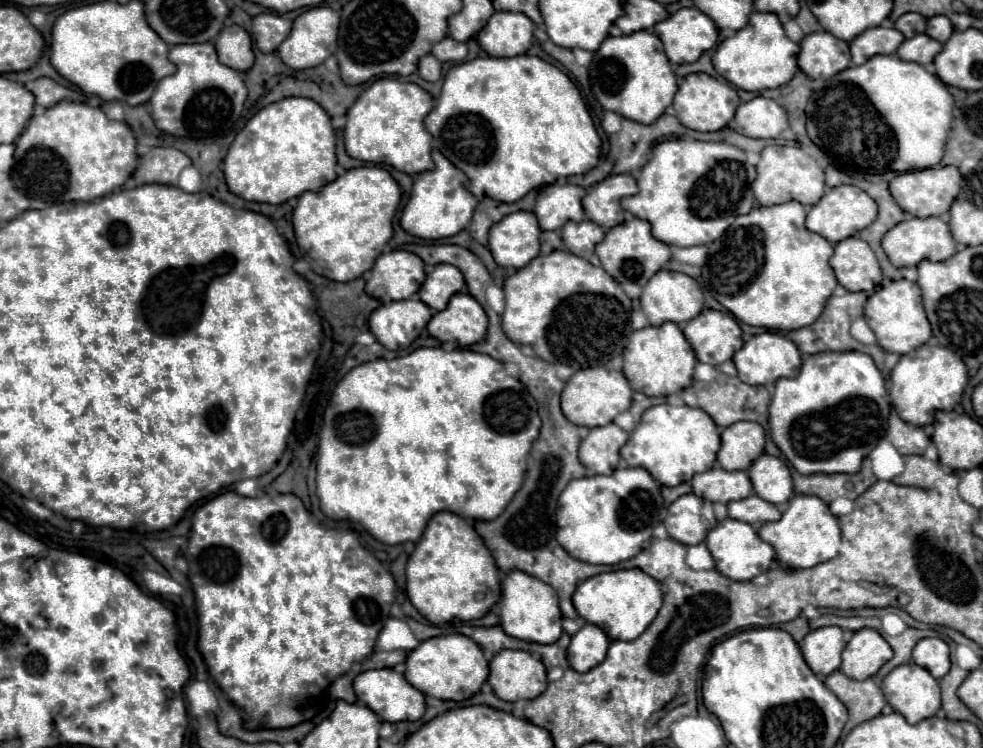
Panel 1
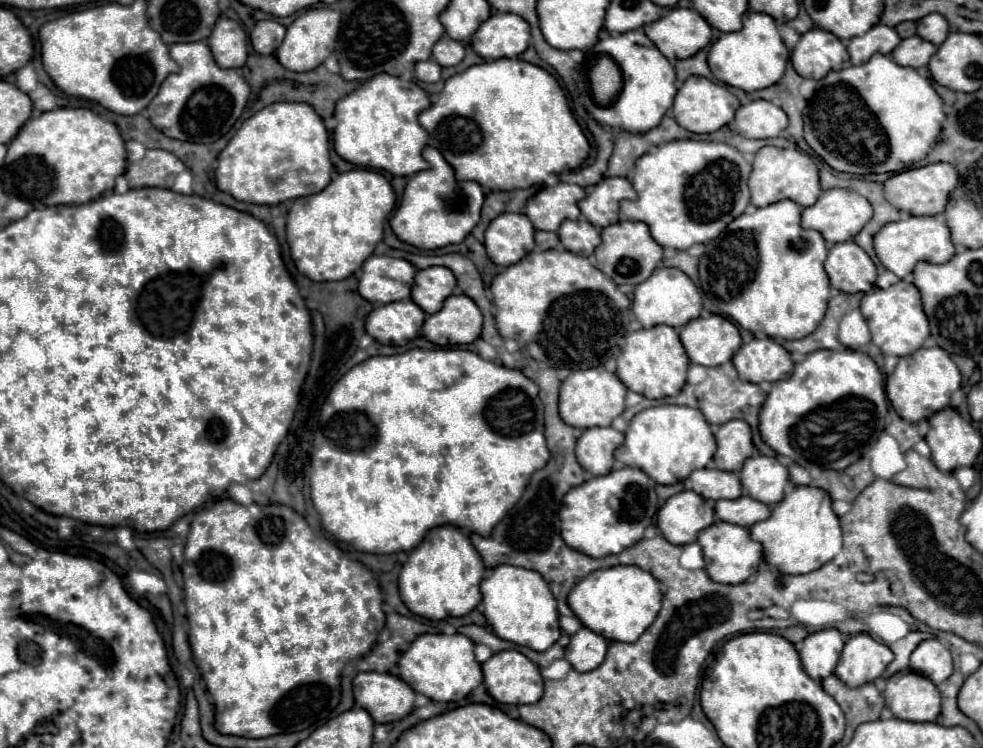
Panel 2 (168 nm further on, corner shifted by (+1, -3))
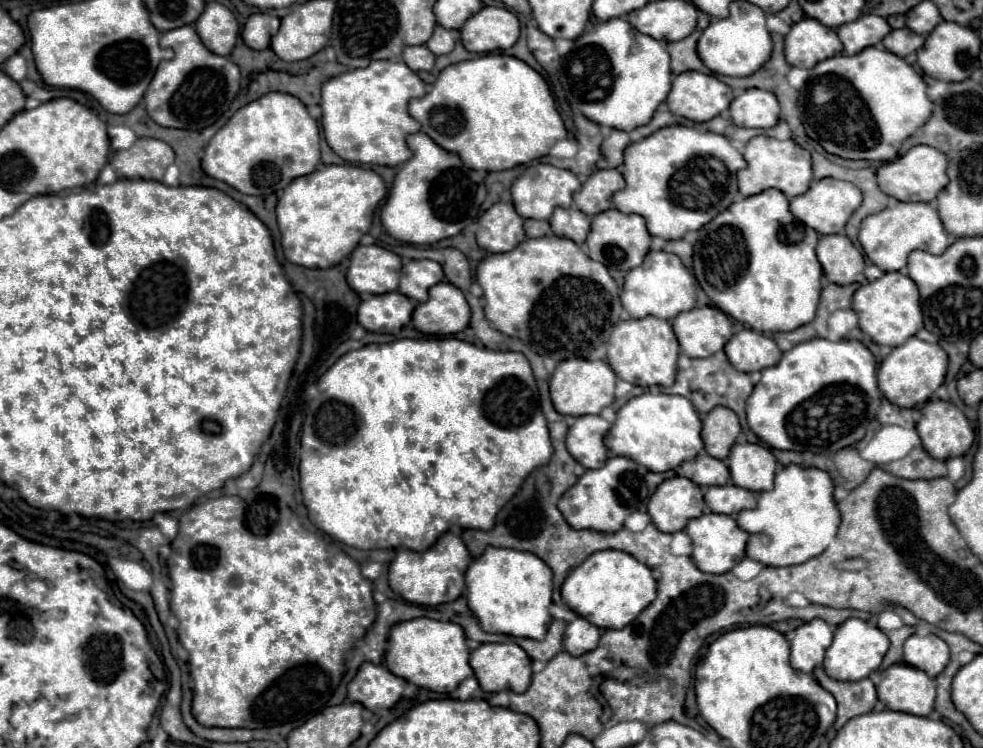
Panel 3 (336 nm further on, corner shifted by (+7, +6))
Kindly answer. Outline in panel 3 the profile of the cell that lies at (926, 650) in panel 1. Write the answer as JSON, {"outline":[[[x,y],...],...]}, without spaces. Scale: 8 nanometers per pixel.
{"outline":[[[913,635],[905,641],[903,661],[925,671],[929,677],[937,677],[949,663],[949,647],[937,635]]]}

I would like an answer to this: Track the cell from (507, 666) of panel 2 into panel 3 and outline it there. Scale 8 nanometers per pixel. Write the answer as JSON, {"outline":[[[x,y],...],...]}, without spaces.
{"outline":[[[483,643],[479,649],[471,651],[471,667],[483,691],[497,693],[509,689],[513,693],[523,693],[531,685],[531,659],[529,655],[515,643]]]}

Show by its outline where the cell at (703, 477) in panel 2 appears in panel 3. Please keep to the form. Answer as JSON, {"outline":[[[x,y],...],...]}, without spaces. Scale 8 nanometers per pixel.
{"outline":[[[699,453],[693,461],[685,461],[679,467],[679,475],[689,477],[693,483],[701,487],[711,485],[727,485],[729,483],[729,469],[723,461],[717,461],[715,457],[709,457],[705,453]]]}

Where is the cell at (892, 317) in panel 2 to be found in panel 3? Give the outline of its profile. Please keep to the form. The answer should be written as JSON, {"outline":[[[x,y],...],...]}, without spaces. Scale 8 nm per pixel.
{"outline":[[[885,273],[881,279],[861,285],[853,295],[853,311],[859,317],[859,327],[877,345],[903,345],[923,327],[923,313],[919,305],[919,289],[903,273]]]}

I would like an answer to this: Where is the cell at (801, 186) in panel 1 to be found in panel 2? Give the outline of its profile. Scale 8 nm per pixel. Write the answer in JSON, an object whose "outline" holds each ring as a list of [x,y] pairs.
{"outline":[[[763,146],[753,160],[753,170],[749,174],[749,190],[751,190],[751,204],[755,206],[769,206],[785,198],[797,202],[799,206],[811,206],[821,194],[819,170],[807,154],[787,148]]]}

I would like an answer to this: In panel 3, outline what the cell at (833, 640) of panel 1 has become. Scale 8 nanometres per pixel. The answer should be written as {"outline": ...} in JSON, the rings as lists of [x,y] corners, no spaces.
{"outline":[[[813,619],[795,629],[791,641],[791,665],[797,671],[813,673],[823,663],[825,651],[833,641],[833,629],[823,619]]]}

